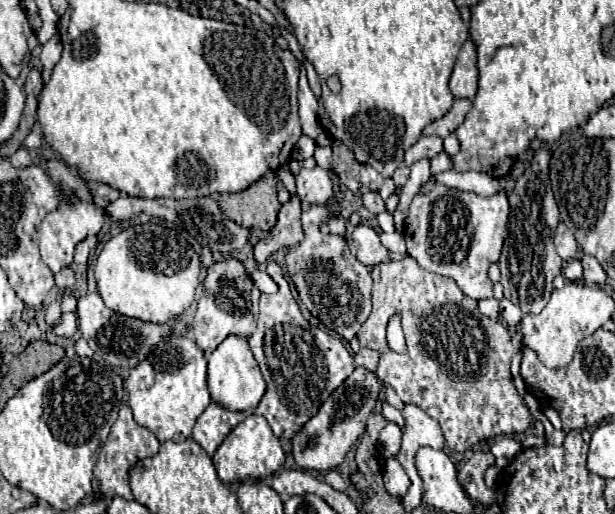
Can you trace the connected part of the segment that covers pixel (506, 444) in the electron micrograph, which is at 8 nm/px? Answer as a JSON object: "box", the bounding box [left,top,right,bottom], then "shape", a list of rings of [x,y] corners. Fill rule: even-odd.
{"box":[492,437,522,457],"shape":[[[498,437],[492,443],[494,457],[516,457],[516,453],[520,453],[520,449],[522,449],[522,445],[510,437]]]}

